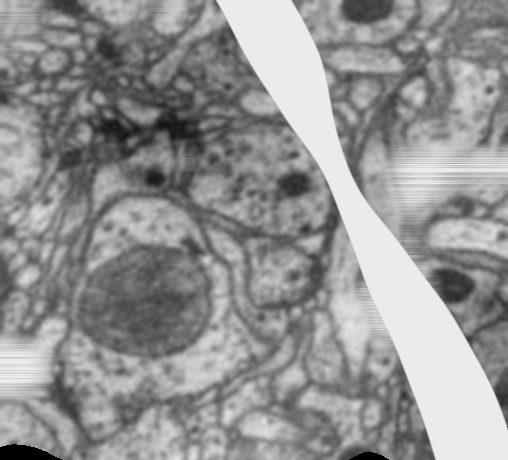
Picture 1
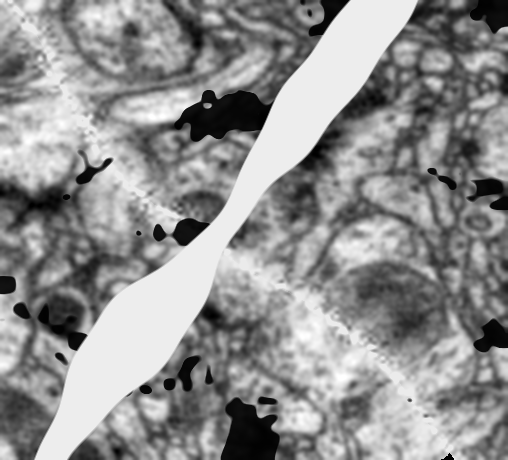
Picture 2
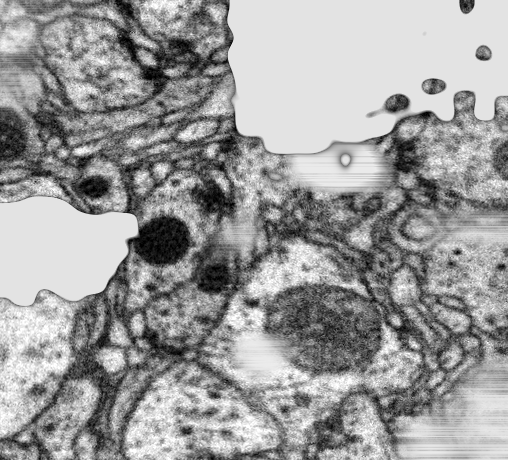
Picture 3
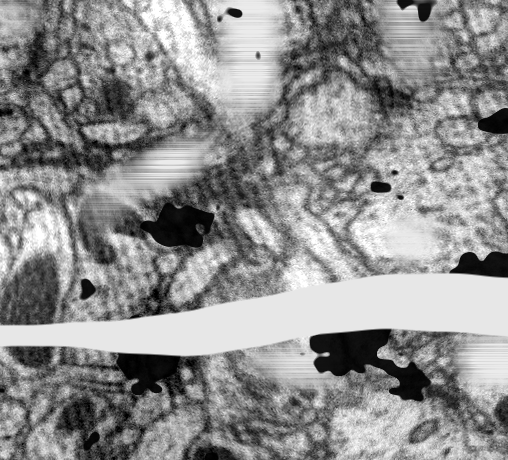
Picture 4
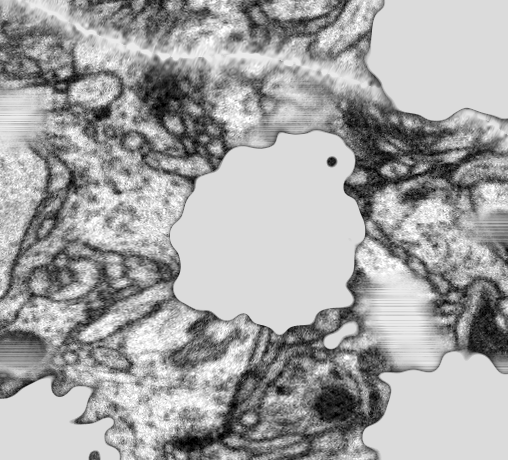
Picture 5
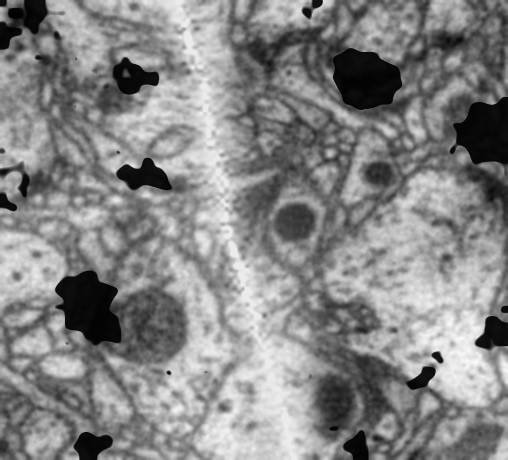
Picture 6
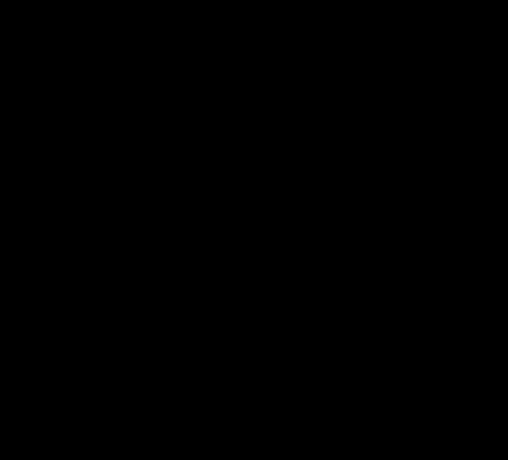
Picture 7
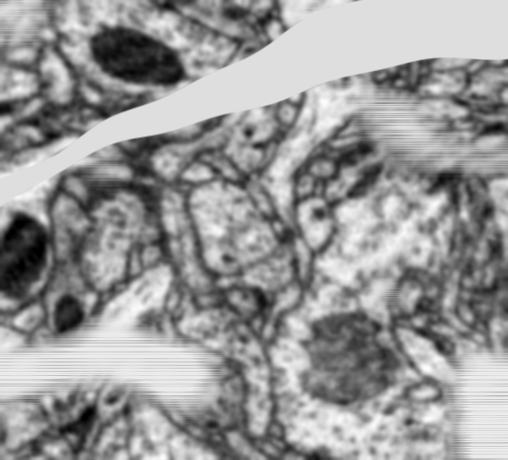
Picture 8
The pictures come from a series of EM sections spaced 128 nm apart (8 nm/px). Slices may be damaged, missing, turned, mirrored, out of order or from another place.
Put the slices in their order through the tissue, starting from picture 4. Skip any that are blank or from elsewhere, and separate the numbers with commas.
4, 5, 8, 1, 2, 3, 6

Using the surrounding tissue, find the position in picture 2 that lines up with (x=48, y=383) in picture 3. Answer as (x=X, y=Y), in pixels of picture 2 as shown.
(x=37, y=304)

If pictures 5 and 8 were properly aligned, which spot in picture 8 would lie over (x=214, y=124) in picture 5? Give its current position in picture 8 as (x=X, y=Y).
(x=313, y=144)

